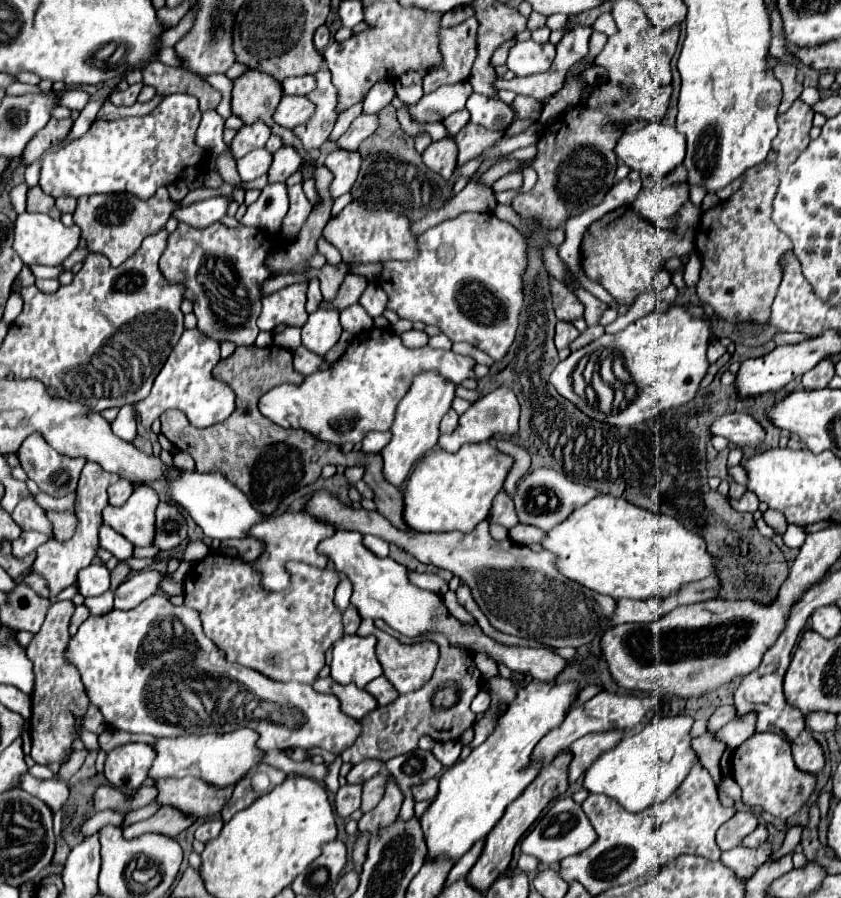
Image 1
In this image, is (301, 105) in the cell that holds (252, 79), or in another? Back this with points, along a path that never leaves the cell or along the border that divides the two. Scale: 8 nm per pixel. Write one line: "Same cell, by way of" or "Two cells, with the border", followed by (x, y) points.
Two cells, with the border (284, 95), (281, 98), (281, 101), (279, 102), (277, 109), (275, 110), (273, 120), (279, 126), (291, 129), (293, 131)

